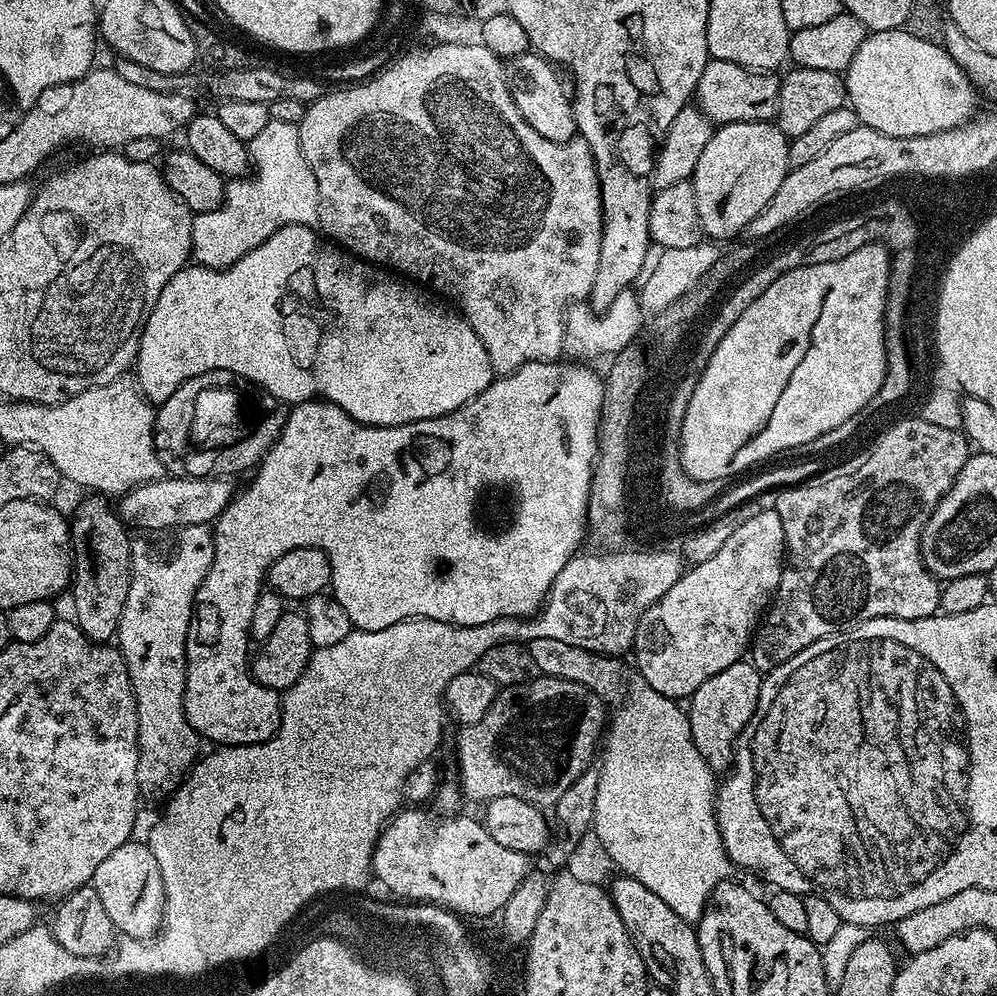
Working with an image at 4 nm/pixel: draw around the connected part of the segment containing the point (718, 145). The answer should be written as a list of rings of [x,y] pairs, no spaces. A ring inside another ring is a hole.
[[[738,122],[722,124],[713,131],[710,142],[706,142],[706,150],[702,150],[702,158],[698,158],[698,166],[694,170],[691,181],[694,186],[694,198],[698,202],[698,218],[705,237],[713,236],[716,240],[728,240],[731,236],[743,233],[762,210],[766,210],[766,202],[774,198],[778,186],[782,186],[782,178],[790,171],[788,162],[789,137],[782,135],[775,123]]]

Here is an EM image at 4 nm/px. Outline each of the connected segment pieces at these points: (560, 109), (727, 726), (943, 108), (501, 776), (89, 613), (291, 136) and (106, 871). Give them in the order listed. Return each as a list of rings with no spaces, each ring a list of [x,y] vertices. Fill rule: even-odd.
[[[532,50],[504,64],[506,86],[514,98],[514,106],[518,106],[518,114],[522,114],[522,118],[526,118],[526,122],[530,122],[530,126],[534,126],[534,130],[542,134],[542,138],[565,144],[577,135],[577,130],[570,92],[569,89],[568,92],[564,89],[559,74],[561,75],[549,61]]]
[[[741,658],[734,666],[726,666],[722,674],[714,674],[714,678],[706,678],[702,686],[690,697],[687,705],[687,714],[694,714],[694,731],[692,737],[698,738],[694,746],[700,742],[706,746],[706,728],[708,734],[712,730],[712,738],[720,748],[726,744],[726,740],[737,740],[740,731],[750,722],[750,718],[756,709],[758,694],[760,693],[761,672],[747,659]]]
[[[904,28],[868,32],[843,77],[844,88],[848,92],[847,103],[858,114],[861,125],[894,138],[914,138],[959,128],[978,112],[977,89],[969,82],[968,75],[961,70],[958,62],[954,62],[941,45],[922,42],[922,38],[914,38],[914,34]]]
[[[537,675],[524,684],[501,687],[490,710],[486,710],[478,722],[459,729],[460,737],[456,740],[456,760],[460,763],[459,787],[469,801],[487,802],[513,796],[537,806],[556,805],[558,798],[574,786],[574,780],[597,759],[598,745],[606,732],[604,708],[604,697],[594,694],[594,690],[557,676]]]
[[[88,494],[76,508],[76,517],[71,517],[70,531],[72,534],[72,612],[74,623],[94,642],[108,642],[119,633],[122,606],[126,606],[126,594],[130,590],[132,577],[132,540],[128,537],[129,525],[121,519],[117,509],[108,505],[100,494]]]
[[[269,119],[263,130],[253,140],[247,141],[247,145],[249,161],[254,165],[250,174],[227,181],[224,201],[217,212],[202,212],[193,215],[192,256],[197,265],[206,268],[229,268],[234,262],[238,262],[238,258],[262,246],[262,242],[266,242],[266,238],[270,238],[270,234],[274,234],[282,226],[291,224],[312,226],[319,221],[318,182],[302,154],[299,127],[290,122]]]
[[[130,839],[118,846],[114,854],[109,854],[98,870],[94,870],[90,886],[98,890],[98,898],[102,898],[102,906],[106,906],[106,914],[110,914],[110,922],[121,937],[149,940],[159,933],[164,923],[164,887],[158,858],[154,858],[147,843],[140,841],[139,844],[138,840]]]

